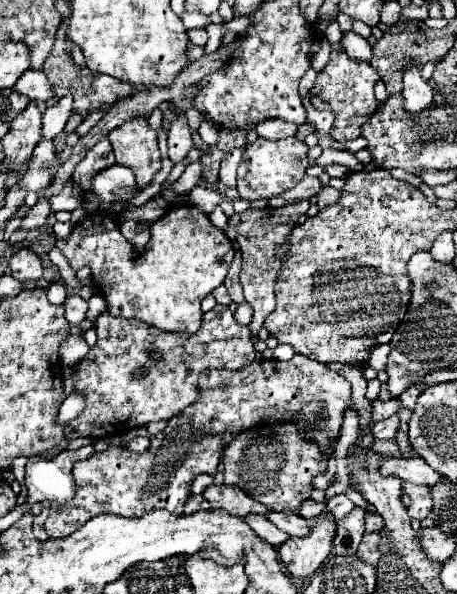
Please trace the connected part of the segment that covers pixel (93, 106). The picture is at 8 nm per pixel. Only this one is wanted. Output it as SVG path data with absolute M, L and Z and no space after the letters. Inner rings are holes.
M66 16L58 28L58 34L56 34L56 44L52 48L52 52L48 54L46 62L44 62L44 74L48 76L48 80L52 82L52 88L56 92L56 96L66 96L66 94L72 94L74 96L74 114L80 114L80 116L88 116L90 112L94 110L110 110L116 102L128 98L134 94L134 88L126 82L118 82L116 78L110 78L110 76L104 76L104 74L98 74L98 72L90 72L88 68L76 68L72 56L66 52L66 30L68 30L68 20L70 16Z

